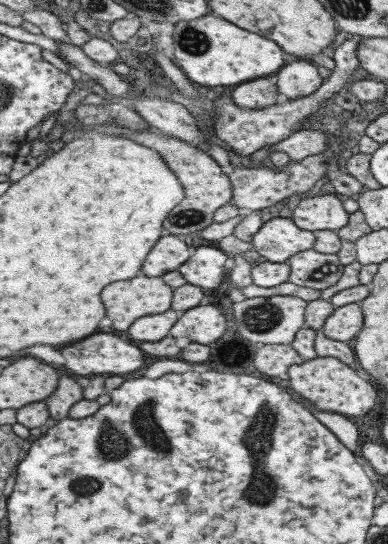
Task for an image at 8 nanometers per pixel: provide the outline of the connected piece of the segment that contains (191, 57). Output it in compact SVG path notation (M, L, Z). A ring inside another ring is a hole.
M215 16L179 20L171 31L171 41L173 62L187 79L201 86L234 86L253 80L255 77L272 77L277 69L285 64L283 50L275 42L269 42L267 38L261 38L257 34L249 34L231 22L215 18Z

